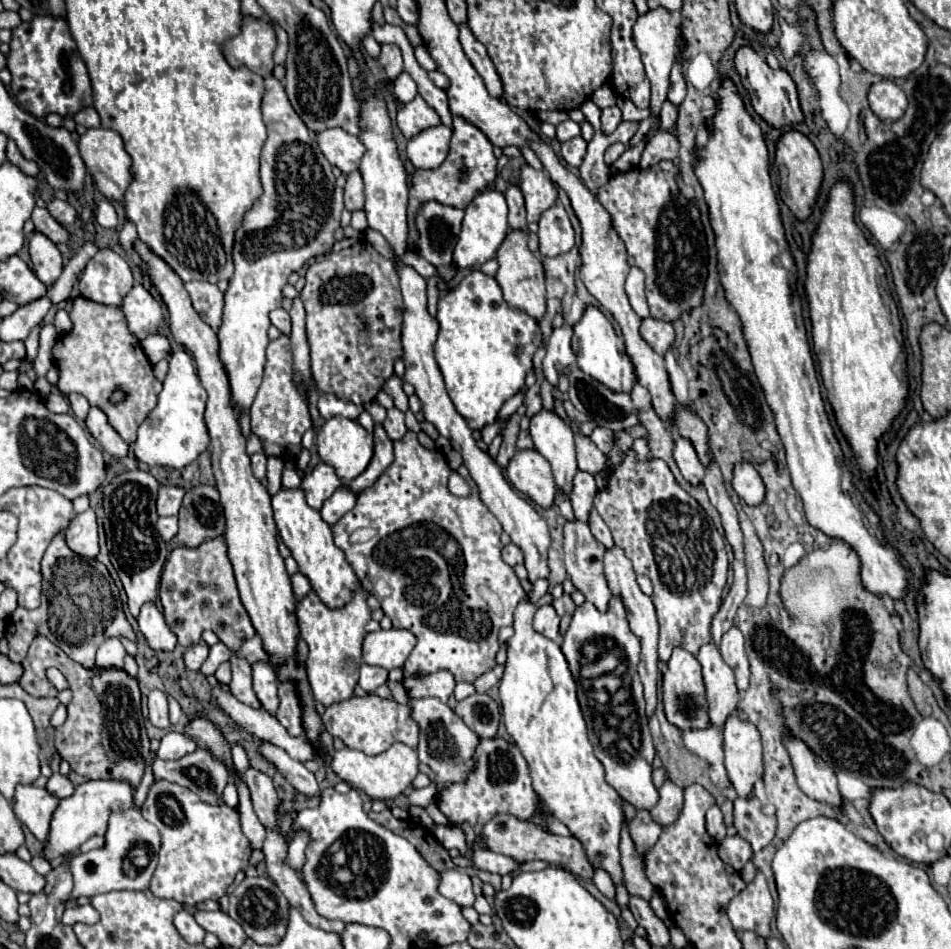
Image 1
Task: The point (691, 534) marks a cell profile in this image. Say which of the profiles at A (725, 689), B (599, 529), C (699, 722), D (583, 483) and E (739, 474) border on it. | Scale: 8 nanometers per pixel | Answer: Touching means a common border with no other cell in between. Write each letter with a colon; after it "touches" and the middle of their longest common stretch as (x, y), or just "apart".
A: touches (701, 646)
B: touches (606, 524)
C: touches (682, 648)
D: touches (594, 498)
E: apart

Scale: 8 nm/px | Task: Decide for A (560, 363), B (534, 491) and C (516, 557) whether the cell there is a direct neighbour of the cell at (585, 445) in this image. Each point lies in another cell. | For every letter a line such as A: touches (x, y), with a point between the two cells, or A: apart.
A: apart
B: apart
C: apart

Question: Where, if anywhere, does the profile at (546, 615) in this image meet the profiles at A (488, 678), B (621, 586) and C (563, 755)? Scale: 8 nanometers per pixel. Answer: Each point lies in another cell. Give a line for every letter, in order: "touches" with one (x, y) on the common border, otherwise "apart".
A: apart
B: apart
C: touches (540, 632)

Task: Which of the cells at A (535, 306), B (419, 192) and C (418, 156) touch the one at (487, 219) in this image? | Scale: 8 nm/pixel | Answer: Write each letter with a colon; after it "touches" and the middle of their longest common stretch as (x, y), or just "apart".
A: touches (500, 243)
B: touches (477, 194)
C: apart

